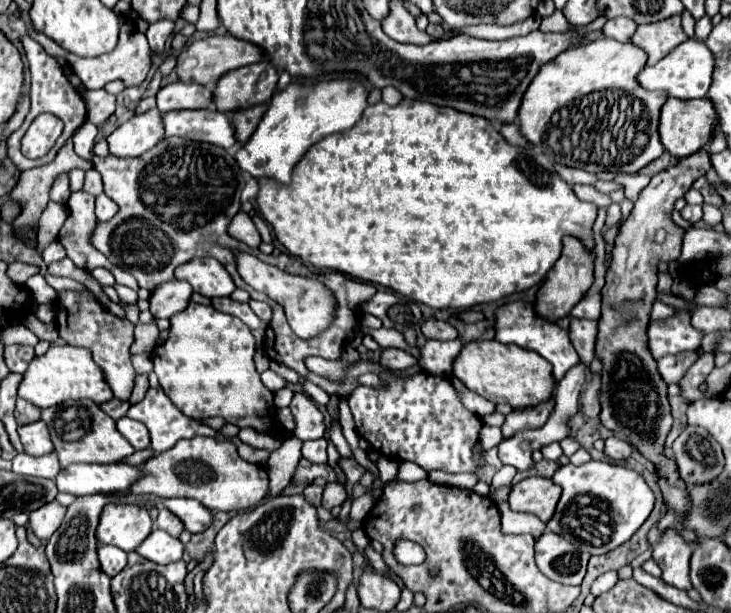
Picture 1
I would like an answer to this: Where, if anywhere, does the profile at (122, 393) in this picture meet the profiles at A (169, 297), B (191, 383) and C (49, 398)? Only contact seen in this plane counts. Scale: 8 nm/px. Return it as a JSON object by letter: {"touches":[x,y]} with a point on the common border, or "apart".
{"A":"apart","B":"apart","C":{"touches":[96,363]}}

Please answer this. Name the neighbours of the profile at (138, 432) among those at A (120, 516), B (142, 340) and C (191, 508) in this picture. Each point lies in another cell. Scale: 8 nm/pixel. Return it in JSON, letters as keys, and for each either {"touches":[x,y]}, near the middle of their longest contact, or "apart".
{"A":"apart","B":"apart","C":"apart"}

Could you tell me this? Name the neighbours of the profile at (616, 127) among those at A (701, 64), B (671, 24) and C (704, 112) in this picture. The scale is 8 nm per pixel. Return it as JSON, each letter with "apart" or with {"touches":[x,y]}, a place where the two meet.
{"A":{"touches":[649,89]},"B":{"touches":[642,49]},"C":{"touches":[658,125]}}

